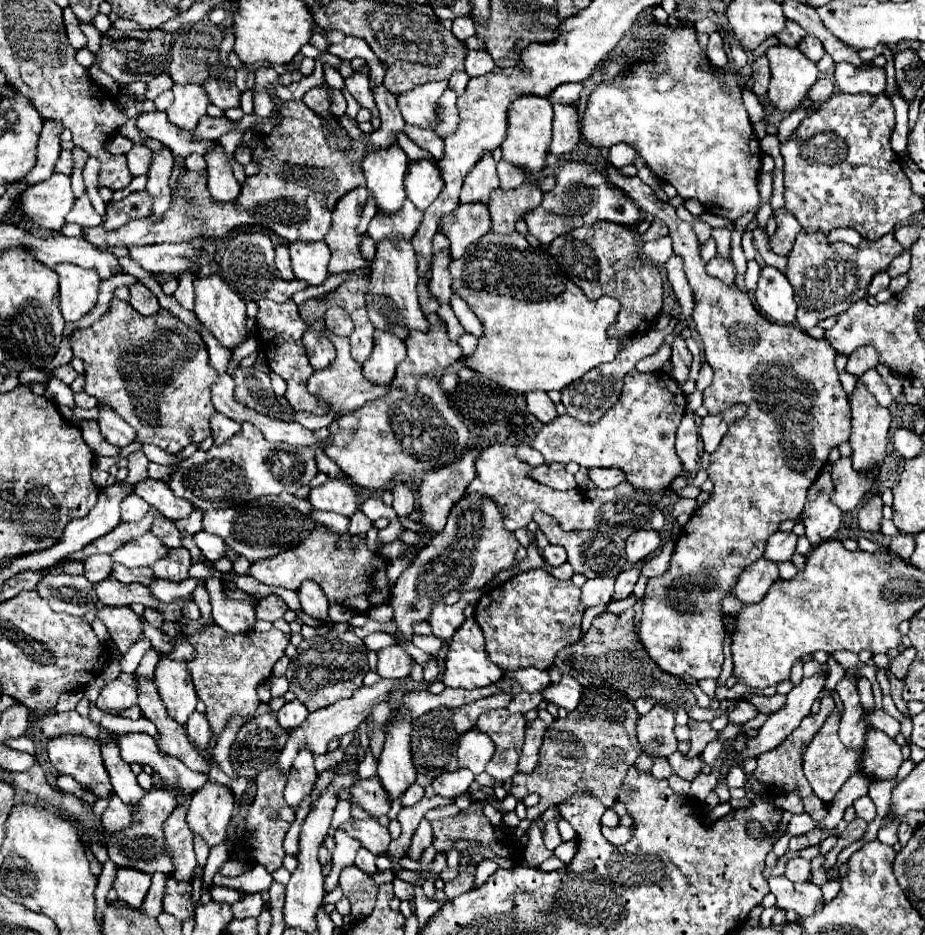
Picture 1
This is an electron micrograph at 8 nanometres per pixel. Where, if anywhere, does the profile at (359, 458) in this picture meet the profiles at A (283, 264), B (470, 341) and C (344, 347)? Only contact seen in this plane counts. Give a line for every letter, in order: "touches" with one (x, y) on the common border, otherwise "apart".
A: apart
B: touches (460, 347)
C: touches (366, 402)

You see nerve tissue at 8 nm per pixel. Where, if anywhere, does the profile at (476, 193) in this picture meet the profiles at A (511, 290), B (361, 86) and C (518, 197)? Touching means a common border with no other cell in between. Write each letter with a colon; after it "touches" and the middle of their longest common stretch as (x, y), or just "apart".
A: apart
B: apart
C: touches (491, 193)

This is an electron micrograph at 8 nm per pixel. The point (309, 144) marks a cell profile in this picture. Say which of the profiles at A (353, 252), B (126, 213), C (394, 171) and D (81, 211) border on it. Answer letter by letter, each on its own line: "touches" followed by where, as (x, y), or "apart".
A: touches (336, 205)
B: touches (123, 224)
C: touches (363, 170)
D: touches (92, 226)

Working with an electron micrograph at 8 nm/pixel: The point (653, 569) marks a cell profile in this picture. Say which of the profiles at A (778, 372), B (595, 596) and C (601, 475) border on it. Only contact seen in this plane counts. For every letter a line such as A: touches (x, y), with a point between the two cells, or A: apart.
A: touches (668, 565)
B: apart
C: apart

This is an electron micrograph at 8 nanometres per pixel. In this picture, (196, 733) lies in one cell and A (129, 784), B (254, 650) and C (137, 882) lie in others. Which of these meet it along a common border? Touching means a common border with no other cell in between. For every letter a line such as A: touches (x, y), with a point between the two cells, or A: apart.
A: apart
B: touches (208, 722)
C: apart

